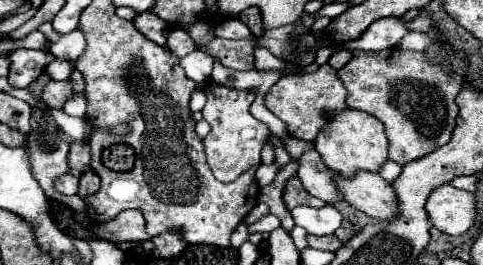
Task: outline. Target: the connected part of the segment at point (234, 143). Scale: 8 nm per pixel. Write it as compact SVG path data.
M208 82L204 88L208 102L202 110L204 120L210 124L210 134L204 138L204 148L208 156L208 164L220 182L234 182L240 174L250 168L258 168L262 164L260 150L268 142L268 126L256 120L250 114L250 104L256 98L256 88L252 90L230 90L226 86L218 86Z

